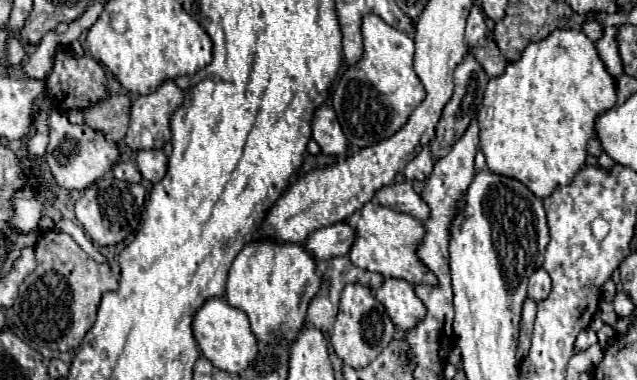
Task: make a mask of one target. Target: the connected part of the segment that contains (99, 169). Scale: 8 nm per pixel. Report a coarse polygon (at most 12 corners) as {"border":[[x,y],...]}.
{"border":[[50,114],[54,182],[84,190],[118,158],[116,144]]}

